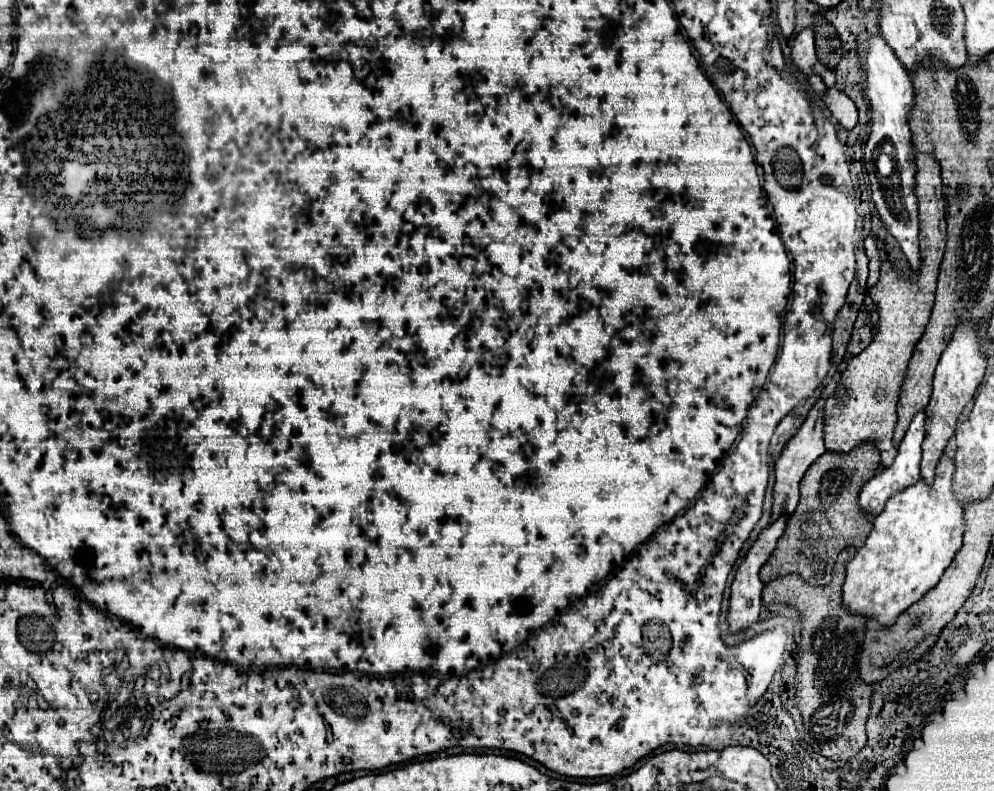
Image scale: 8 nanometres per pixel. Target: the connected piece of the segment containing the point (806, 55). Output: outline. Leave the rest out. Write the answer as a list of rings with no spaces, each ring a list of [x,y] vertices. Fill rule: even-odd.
[[[808,27],[804,31],[798,33],[798,37],[794,39],[792,45],[792,61],[794,65],[804,73],[804,75],[822,75],[824,83],[828,87],[832,87],[836,83],[836,75],[832,69],[828,69],[826,65],[822,65],[816,59],[816,51],[814,51],[814,31]]]

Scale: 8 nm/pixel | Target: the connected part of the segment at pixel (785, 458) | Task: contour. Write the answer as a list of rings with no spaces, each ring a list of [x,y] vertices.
[[[812,409],[806,417],[806,421],[802,423],[802,427],[798,429],[798,433],[794,437],[790,437],[790,441],[786,443],[786,447],[782,449],[780,457],[776,459],[774,471],[776,471],[776,483],[774,483],[774,505],[772,505],[772,521],[776,521],[778,517],[786,515],[790,517],[798,505],[798,485],[804,477],[804,473],[808,471],[808,467],[826,453],[824,447],[824,439],[822,439],[822,431],[824,431],[824,421],[820,415],[820,409]]]

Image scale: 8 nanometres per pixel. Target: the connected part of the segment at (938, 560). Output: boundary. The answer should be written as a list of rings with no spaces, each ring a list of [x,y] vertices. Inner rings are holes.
[[[942,457],[932,487],[918,481],[886,503],[886,509],[874,519],[864,547],[848,563],[842,599],[848,611],[876,619],[882,627],[892,627],[906,607],[918,603],[926,591],[938,585],[962,547],[964,533],[964,509],[952,491],[952,475],[954,463]]]

